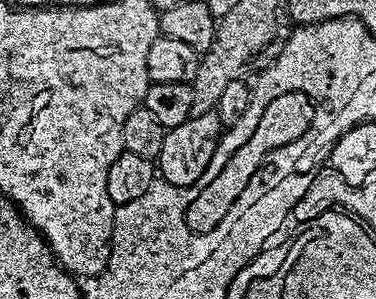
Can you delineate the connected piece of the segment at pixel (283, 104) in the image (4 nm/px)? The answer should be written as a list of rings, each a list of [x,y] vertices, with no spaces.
[[[294,90],[274,98],[263,110],[262,118],[257,122],[256,131],[249,136],[249,139],[245,140],[245,144],[241,148],[237,148],[236,152],[233,152],[233,156],[221,168],[220,173],[216,175],[216,179],[212,179],[212,183],[207,184],[205,188],[201,188],[196,199],[190,201],[189,208],[185,212],[186,226],[195,234],[203,235],[205,232],[209,232],[211,226],[227,210],[231,200],[239,194],[239,190],[247,182],[249,174],[253,172],[255,164],[259,162],[261,154],[271,146],[271,138],[279,138],[279,142],[283,146],[297,140],[307,131],[314,115],[315,106],[312,104],[311,98],[302,94],[300,90]]]

